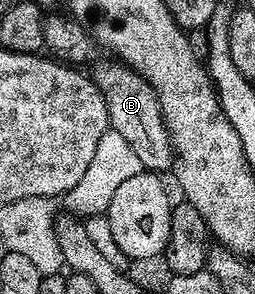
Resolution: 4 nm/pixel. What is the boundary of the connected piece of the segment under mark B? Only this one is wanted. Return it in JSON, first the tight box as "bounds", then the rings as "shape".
{"bounds":[93,60,175,174],"shape":[[[116,60],[103,61],[93,72],[95,85],[105,99],[105,107],[109,111],[109,126],[122,135],[137,159],[141,159],[144,170],[162,174],[163,169],[170,170],[175,163],[175,148],[171,145],[171,136],[167,130],[165,119],[161,115],[161,103],[157,99],[157,91],[140,73]]]}

